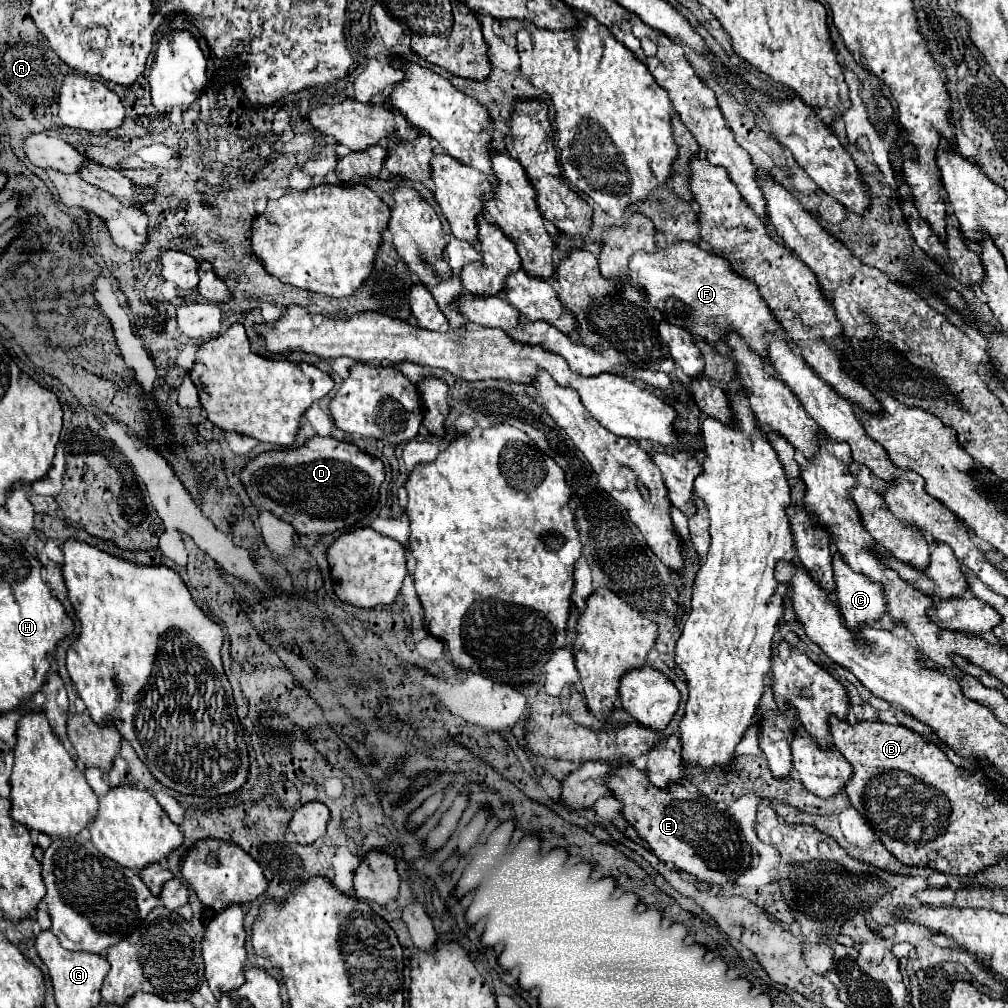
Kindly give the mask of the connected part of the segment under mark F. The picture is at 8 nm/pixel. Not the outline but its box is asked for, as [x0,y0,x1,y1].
[630,242,790,362]

